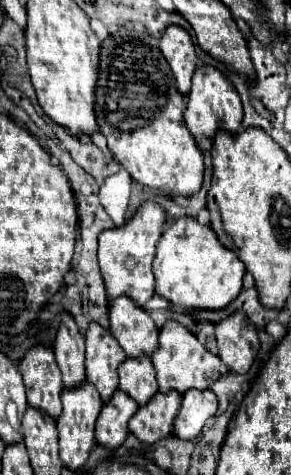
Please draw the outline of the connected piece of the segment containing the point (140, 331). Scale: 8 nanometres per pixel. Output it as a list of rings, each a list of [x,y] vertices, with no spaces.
[[[129,296],[113,298],[109,306],[109,330],[127,356],[151,354],[157,348],[155,322]]]

